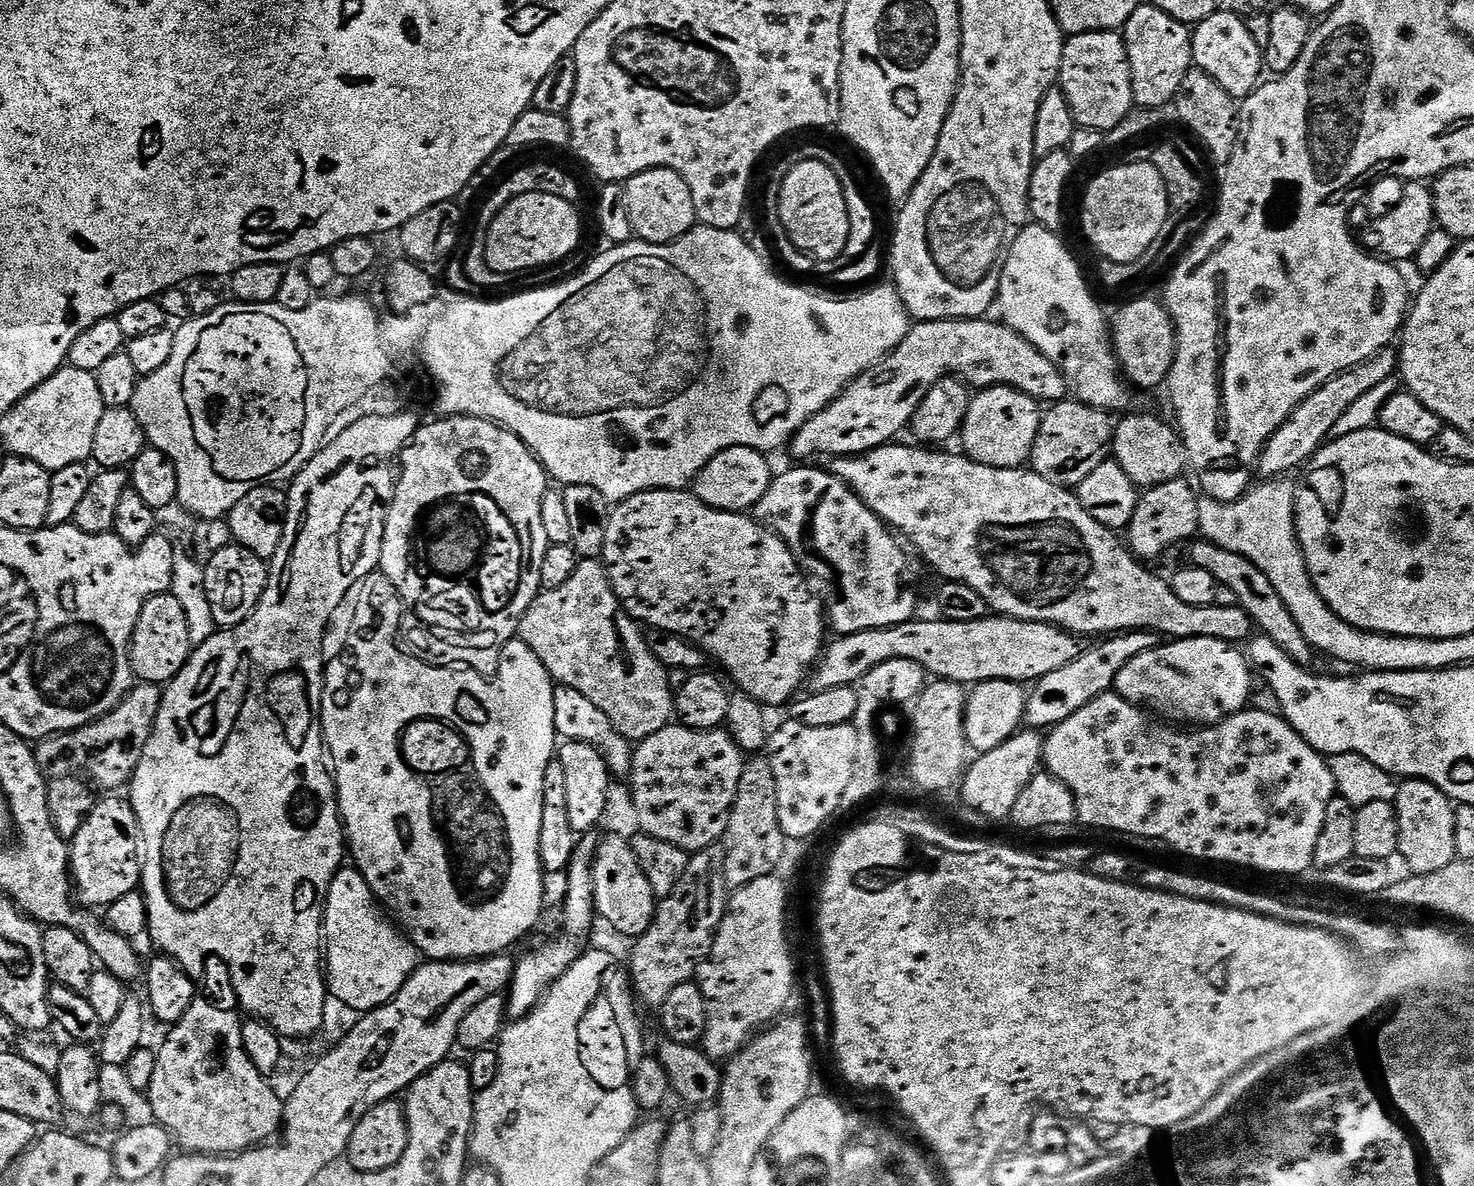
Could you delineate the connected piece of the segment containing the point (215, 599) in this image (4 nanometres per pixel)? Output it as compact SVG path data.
M235 542L226 546L226 550L218 550L207 558L208 562L203 565L206 597L216 627L220 630L236 628L256 611L268 585L269 565Z

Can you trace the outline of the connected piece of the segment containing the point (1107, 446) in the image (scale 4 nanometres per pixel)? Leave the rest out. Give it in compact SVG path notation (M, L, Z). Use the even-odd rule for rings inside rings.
M1076 398L1065 399L1053 408L1056 409L1043 419L1040 436L1032 447L1030 467L1055 484L1078 486L1099 464L1109 459L1116 443L1118 424L1103 408L1092 408Z

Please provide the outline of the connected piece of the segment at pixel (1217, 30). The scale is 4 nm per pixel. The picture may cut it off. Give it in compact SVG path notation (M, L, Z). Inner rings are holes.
M1221 10L1201 20L1192 32L1192 58L1203 75L1218 83L1234 98L1251 97L1261 83L1260 71L1264 68L1265 53L1247 29L1246 19L1239 11Z

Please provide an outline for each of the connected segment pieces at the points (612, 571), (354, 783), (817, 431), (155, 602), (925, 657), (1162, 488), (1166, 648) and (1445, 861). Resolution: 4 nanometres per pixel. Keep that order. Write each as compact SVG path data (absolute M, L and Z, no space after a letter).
M653 488L650 492L639 492L628 500L619 501L611 509L608 517L606 546L604 547L602 563L608 570L608 576L612 579L612 588L616 591L616 597L623 604L624 611L633 620L643 622L645 625L647 625L646 623L653 624L654 627L660 628L656 630L664 634L682 636L685 640L695 644L701 652L709 657L716 656L717 662L722 667L728 668L729 677L727 676L727 679L733 685L736 683L735 687L739 691L745 692L759 704L772 709L778 707L779 704L786 703L785 705L787 705L797 695L795 692L803 686L804 679L807 676L809 679L810 673L817 667L818 661L826 648L826 640L824 642L826 608L824 612L823 602L816 597L816 592L812 589L811 582L804 577L804 572L800 569L795 554L788 549L787 542L779 536L781 533L779 531L776 531L777 533L771 532L768 528L771 527L767 523L761 522L751 515L742 512L723 512L717 508L711 508L706 502L699 500L691 491L674 488Z
M519 638L511 639L501 647L498 661L500 673L498 678L494 678L494 684L484 684L484 678L459 676L456 672L432 672L432 668L420 668L420 664L408 664L408 661L390 662L386 660L386 655L387 653L384 652L384 656L380 656L383 661L380 664L380 672L376 672L376 676L372 676L372 672L368 672L368 676L364 676L364 672L360 672L360 676L356 676L356 672L348 672L348 668L344 668L344 672L340 672L340 676L336 676L336 664L332 664L332 672L328 672L328 696L324 696L324 728L327 729L324 742L327 755L330 757L330 768L336 781L336 798L340 802L340 818L344 821L346 844L350 849L351 859L352 856L356 859L354 867L357 872L361 872L366 878L366 882L373 894L376 895L377 900L395 917L399 927L410 937L413 946L416 947L417 953L421 957L432 962L459 962L461 960L479 960L486 956L498 956L507 953L512 950L508 948L514 947L539 922L540 915L544 912L544 879L546 879L542 859L544 783L546 782L546 770L558 752L558 737L554 726L554 694L556 693L554 681L549 676L546 666L542 666L538 654L534 654L534 650L530 650L530 646L526 646L524 641Z
M977 318L975 320L925 320L909 327L908 334L896 351L887 357L871 374L865 374L853 381L818 414L812 416L797 430L791 438L793 461L831 462L842 460L846 456L865 456L870 450L891 444L900 431L909 427L912 415L920 407L924 395L945 378L956 378L965 372L969 385L977 384L983 390L993 386L1016 388L1033 396L1038 402L1052 400L1060 402L1069 395L1070 384L1063 371L1054 361L1037 349L1025 336L1020 336L1013 328L1003 322Z
M171 594L150 597L138 618L132 635L132 646L128 649L133 677L146 684L167 685L168 681L188 665L188 658L193 651L190 626L187 624L186 610L182 603Z
M989 614L983 620L974 622L954 622L937 618L937 620L920 620L913 618L889 628L875 628L865 632L849 632L841 635L827 647L814 672L817 689L851 688L859 685L865 676L874 670L874 666L882 666L882 662L891 660L909 660L918 662L924 667L925 673L941 680L953 680L956 684L975 686L987 680L1013 680L1023 685L1024 680L1035 682L1046 674L1054 674L1054 670L1062 670L1062 666L1070 666L1070 662L1077 660L1082 653L1082 646L1073 633L1065 632L1054 624L1043 624L1037 620L1015 620L1012 616Z
M1184 478L1174 479L1166 484L1158 484L1149 489L1148 496L1150 498L1144 501L1141 499L1137 503L1136 513L1126 525L1127 547L1133 556L1144 562L1166 555L1171 548L1176 548L1179 544L1186 543L1187 545L1193 539L1191 538L1192 533L1196 534L1199 531L1202 507L1202 499L1200 500L1199 494L1184 481Z
M1197 636L1164 643L1126 662L1116 676L1115 691L1133 702L1143 702L1149 709L1157 708L1152 710L1165 712L1173 716L1168 718L1188 726L1218 724L1249 707L1253 669L1249 657L1239 647L1227 640Z
M1408 778L1399 785L1394 801L1400 821L1400 847L1398 851L1410 862L1415 875L1434 874L1457 859L1455 830L1456 813L1454 801L1447 792L1429 780Z

